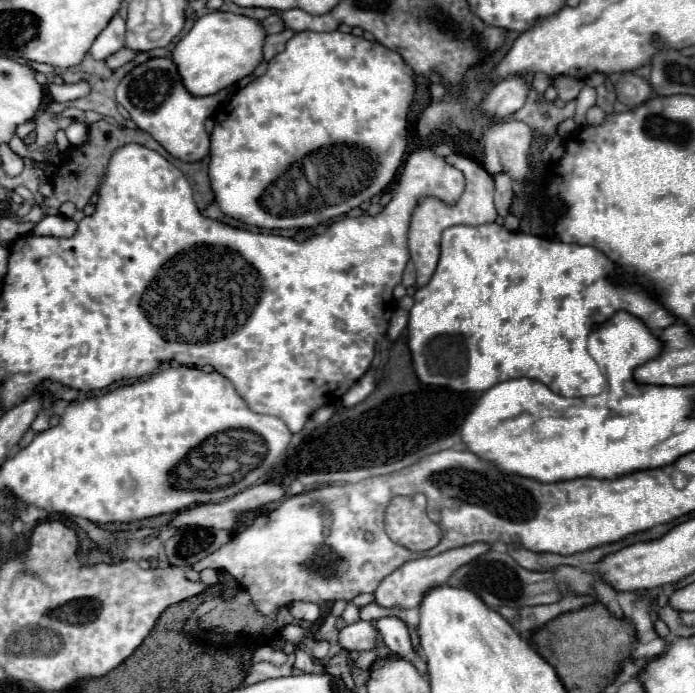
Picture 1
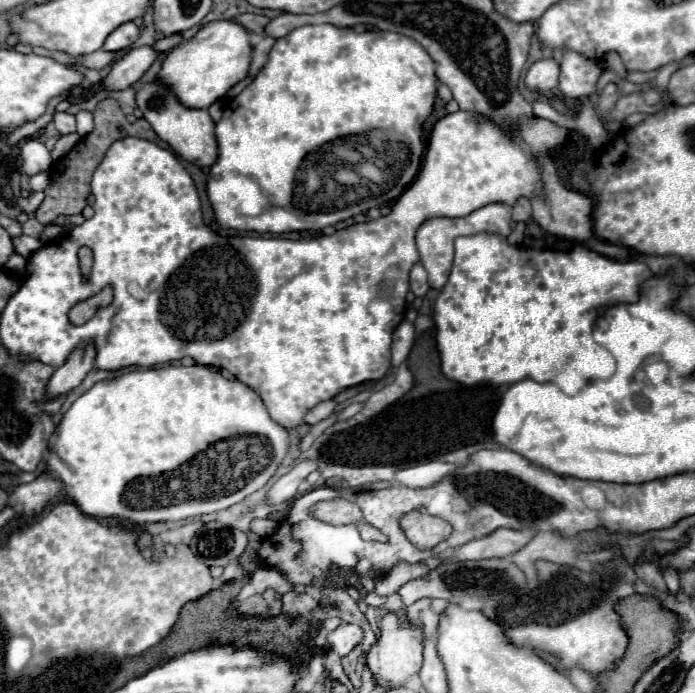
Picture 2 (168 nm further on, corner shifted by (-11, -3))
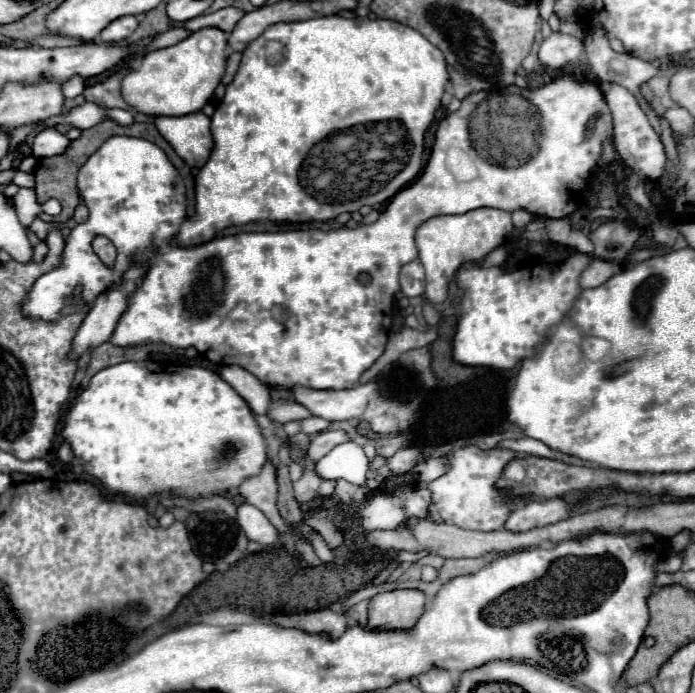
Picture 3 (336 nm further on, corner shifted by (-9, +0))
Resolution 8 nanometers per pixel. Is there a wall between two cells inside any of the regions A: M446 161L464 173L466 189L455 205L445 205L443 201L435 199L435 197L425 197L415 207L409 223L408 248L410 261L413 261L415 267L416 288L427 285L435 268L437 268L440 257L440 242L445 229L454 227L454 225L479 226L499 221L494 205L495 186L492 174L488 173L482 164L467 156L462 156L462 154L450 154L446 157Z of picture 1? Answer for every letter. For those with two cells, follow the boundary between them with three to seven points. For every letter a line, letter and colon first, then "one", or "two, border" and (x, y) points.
A: one

